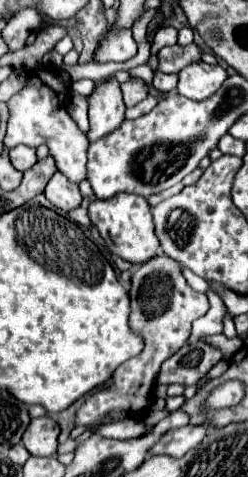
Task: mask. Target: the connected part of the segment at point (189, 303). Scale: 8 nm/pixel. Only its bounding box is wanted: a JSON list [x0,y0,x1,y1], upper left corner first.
[75,255,209,433]

